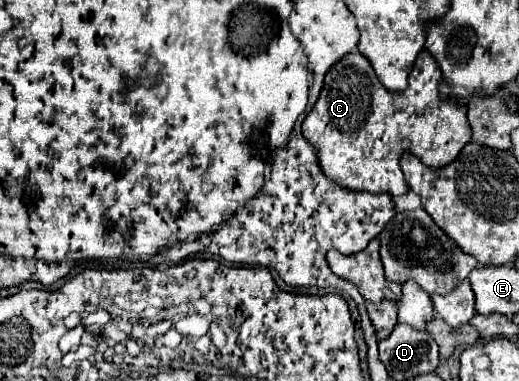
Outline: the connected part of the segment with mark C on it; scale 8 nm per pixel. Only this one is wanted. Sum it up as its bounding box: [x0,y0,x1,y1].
[303,50,471,196]

